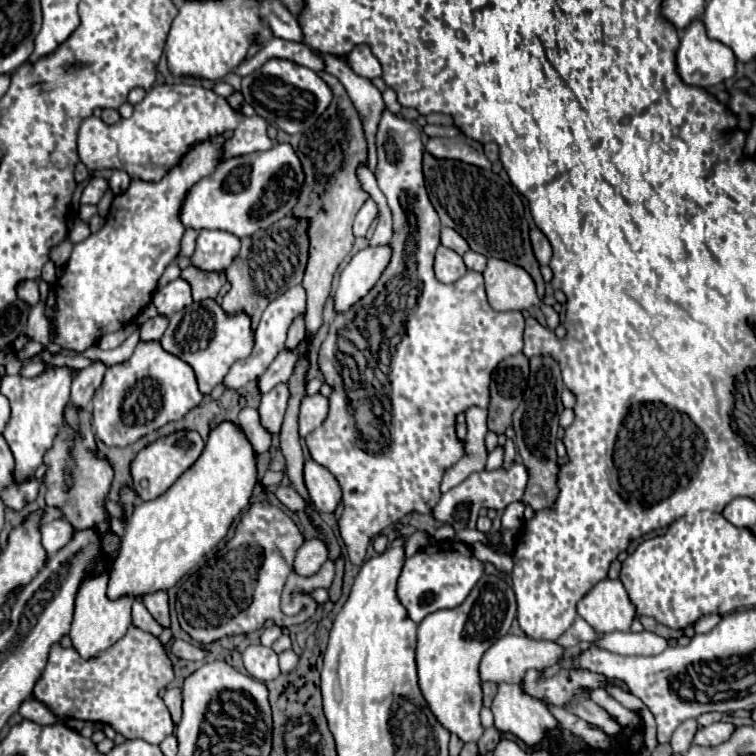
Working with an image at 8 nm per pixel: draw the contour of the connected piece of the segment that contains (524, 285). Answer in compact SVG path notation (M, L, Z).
M489 258L483 278L493 310L527 310L529 306L541 304L535 280L517 264Z

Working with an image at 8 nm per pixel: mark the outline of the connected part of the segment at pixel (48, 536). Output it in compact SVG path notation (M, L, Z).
M53 520L41 526L41 544L47 556L53 556L59 548L63 548L73 536L73 528L65 524L65 520Z

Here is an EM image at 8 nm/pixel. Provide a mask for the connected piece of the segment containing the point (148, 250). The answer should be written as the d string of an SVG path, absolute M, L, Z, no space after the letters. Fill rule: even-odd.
M227 130L205 142L197 142L159 182L133 178L129 188L113 198L105 226L73 246L65 272L57 280L57 312L47 308L49 320L59 330L57 344L83 352L103 334L123 328L151 302L163 270L181 250L185 232L181 208L185 196L201 178L219 166L223 146L231 136L233 132Z

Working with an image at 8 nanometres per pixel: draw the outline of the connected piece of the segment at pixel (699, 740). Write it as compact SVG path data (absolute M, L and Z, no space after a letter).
M717 722L717 724L711 724L707 728L699 728L695 738L693 738L693 744L717 746L717 744L725 742L733 734L733 730L735 730L735 726L729 722Z

